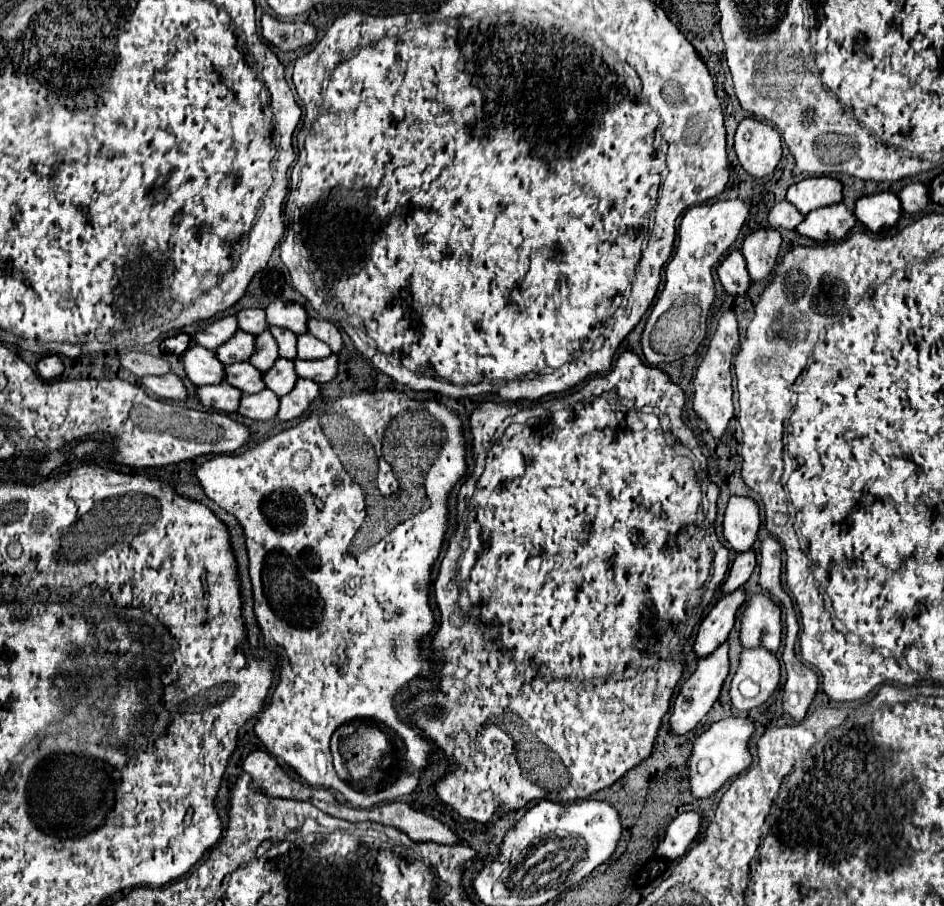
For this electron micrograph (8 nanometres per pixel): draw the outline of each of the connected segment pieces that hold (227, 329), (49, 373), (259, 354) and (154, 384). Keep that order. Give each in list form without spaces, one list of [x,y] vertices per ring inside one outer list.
[[[225,316],[221,320],[215,320],[207,326],[203,326],[195,336],[193,340],[203,346],[203,348],[209,348],[209,350],[215,350],[219,344],[227,342],[237,330],[237,322],[235,322],[235,316]]]
[[[51,354],[51,356],[43,356],[39,362],[37,362],[37,372],[43,380],[55,380],[57,376],[61,376],[63,372],[63,362],[57,354]]]
[[[263,330],[261,334],[257,334],[255,344],[257,344],[257,348],[251,354],[251,364],[255,368],[259,368],[261,372],[267,372],[267,368],[271,368],[275,364],[275,360],[279,358],[277,346],[275,346],[275,338],[271,336],[269,330]]]
[[[167,372],[163,376],[143,376],[141,382],[145,388],[149,388],[159,398],[167,398],[167,400],[185,400],[187,398],[187,390],[185,390],[181,378],[175,376],[173,372]]]

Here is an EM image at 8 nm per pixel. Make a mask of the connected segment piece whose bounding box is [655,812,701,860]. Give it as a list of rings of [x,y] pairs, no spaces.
[[[685,812],[679,814],[667,828],[663,842],[659,842],[655,854],[665,860],[675,860],[685,854],[687,846],[695,840],[699,832],[699,812]]]

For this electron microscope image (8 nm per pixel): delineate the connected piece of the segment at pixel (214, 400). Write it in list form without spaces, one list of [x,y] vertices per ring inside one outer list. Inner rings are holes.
[[[221,382],[215,386],[199,386],[195,394],[201,406],[205,406],[207,410],[217,410],[225,414],[235,412],[241,400],[241,392],[237,388],[231,388],[227,382]]]

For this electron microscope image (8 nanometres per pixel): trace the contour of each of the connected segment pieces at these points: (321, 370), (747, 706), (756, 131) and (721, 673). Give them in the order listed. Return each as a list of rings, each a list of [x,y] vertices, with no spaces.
[[[335,354],[321,358],[321,360],[293,358],[293,364],[295,364],[295,374],[299,378],[309,378],[317,384],[331,382],[337,376],[337,356]]]
[[[763,648],[743,650],[731,680],[731,704],[741,712],[759,708],[779,686],[779,672],[779,660],[775,654]]]
[[[745,118],[735,134],[735,152],[747,174],[763,178],[771,174],[781,160],[781,136],[769,124]]]
[[[727,642],[721,644],[713,654],[709,654],[703,660],[699,660],[697,670],[683,682],[683,686],[679,690],[679,696],[675,698],[675,704],[673,704],[673,714],[669,718],[669,732],[677,734],[677,736],[683,736],[683,734],[691,732],[699,724],[699,720],[711,710],[711,706],[719,698],[721,686],[723,686],[723,682],[725,682],[725,678],[729,674],[727,650],[729,650],[729,644]]]

